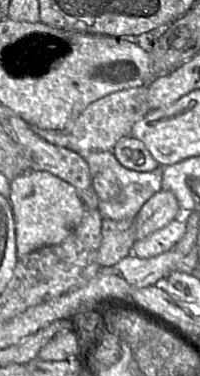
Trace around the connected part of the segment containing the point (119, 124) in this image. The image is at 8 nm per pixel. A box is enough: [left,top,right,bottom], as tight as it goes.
[68,85,151,151]

